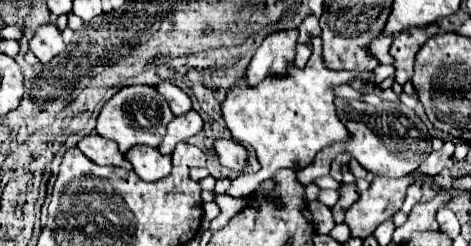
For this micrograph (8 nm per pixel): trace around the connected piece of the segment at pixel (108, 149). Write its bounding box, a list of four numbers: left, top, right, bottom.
[76,133,132,169]

